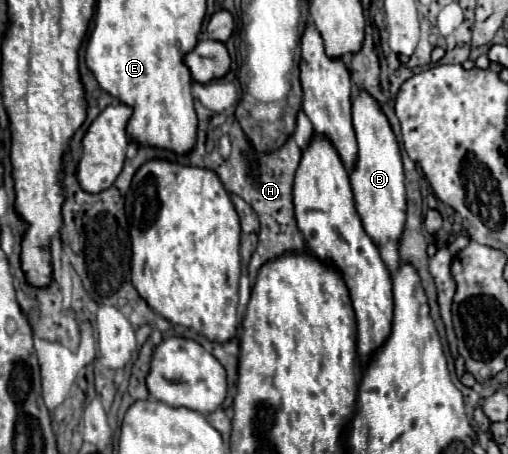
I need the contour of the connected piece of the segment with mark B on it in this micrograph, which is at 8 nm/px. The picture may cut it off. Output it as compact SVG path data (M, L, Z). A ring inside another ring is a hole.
M361 91L353 101L353 129L359 145L359 161L357 167L349 173L349 177L363 229L375 245L383 245L389 239L399 241L399 237L403 235L403 221L407 209L401 153L397 139L389 127L389 121L379 109L379 103L365 91Z

